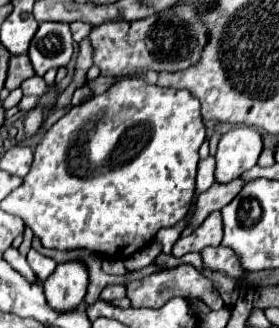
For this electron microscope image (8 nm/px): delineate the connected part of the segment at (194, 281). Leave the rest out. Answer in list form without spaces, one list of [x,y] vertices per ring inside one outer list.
[[[178,265],[174,269],[166,269],[160,273],[154,273],[144,279],[128,281],[126,283],[126,297],[130,299],[130,307],[148,307],[148,309],[160,309],[174,297],[184,297],[184,299],[202,299],[212,311],[218,311],[224,307],[224,301],[220,293],[212,287],[212,283],[198,273],[192,265]]]

